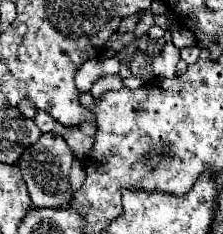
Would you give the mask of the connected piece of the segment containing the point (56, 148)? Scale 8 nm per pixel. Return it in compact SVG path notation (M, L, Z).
M42 134L38 144L30 146L22 154L22 160L18 162L18 166L22 168L32 204L36 208L66 208L72 202L74 194L70 190L70 176L68 176L72 160L74 160L74 154L70 152L64 138L54 134Z

